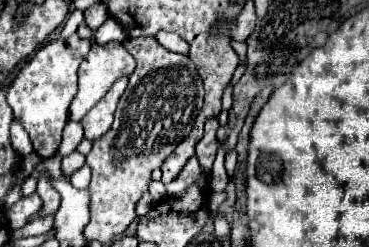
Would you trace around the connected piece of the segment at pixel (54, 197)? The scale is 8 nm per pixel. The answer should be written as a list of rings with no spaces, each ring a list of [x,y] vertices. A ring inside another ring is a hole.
[[[48,172],[42,174],[42,178],[38,180],[38,194],[42,198],[42,210],[38,214],[34,214],[32,218],[38,218],[38,216],[50,216],[50,214],[56,214],[58,206],[60,206],[60,194],[50,186],[48,182]]]

